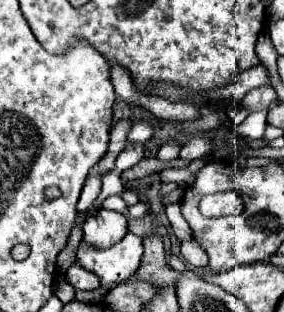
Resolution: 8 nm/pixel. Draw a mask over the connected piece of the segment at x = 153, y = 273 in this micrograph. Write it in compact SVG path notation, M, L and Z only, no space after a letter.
M148 235L143 240L144 253L140 268L136 270L136 276L130 276L130 280L148 280L148 284L156 284L158 288L174 286L178 282L178 272L174 272L166 264L166 254L160 236Z

